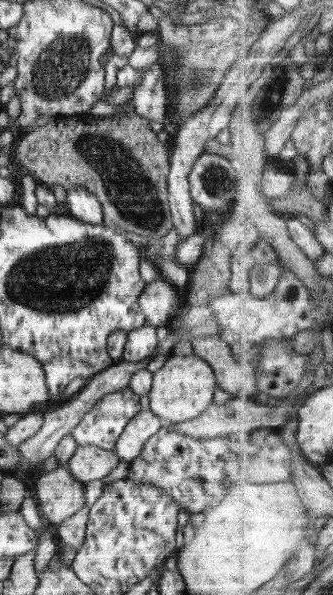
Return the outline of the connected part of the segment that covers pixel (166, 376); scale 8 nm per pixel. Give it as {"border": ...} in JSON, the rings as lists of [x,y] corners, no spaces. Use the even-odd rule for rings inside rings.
{"border":[[[173,353],[165,364],[152,373],[149,392],[150,410],[165,422],[178,423],[200,416],[216,399],[220,398],[212,367],[199,356]]]}

